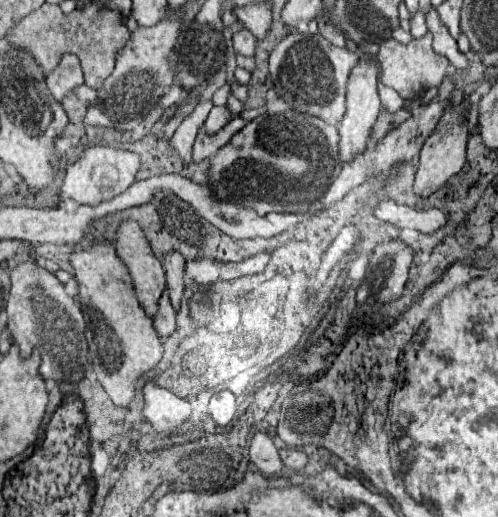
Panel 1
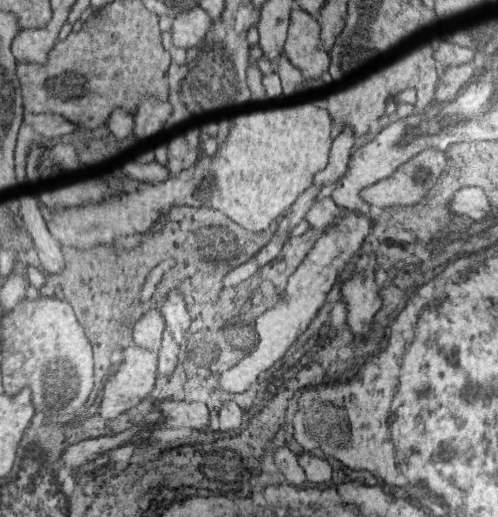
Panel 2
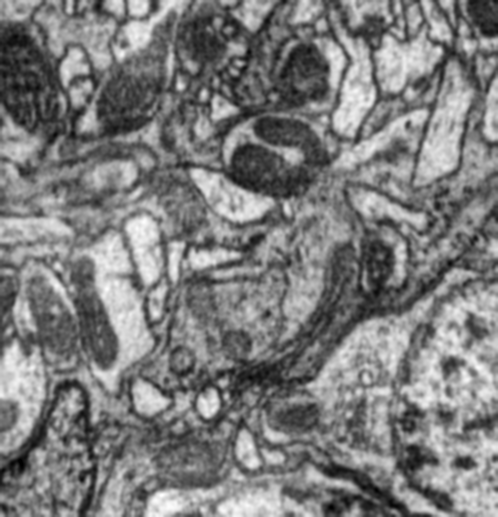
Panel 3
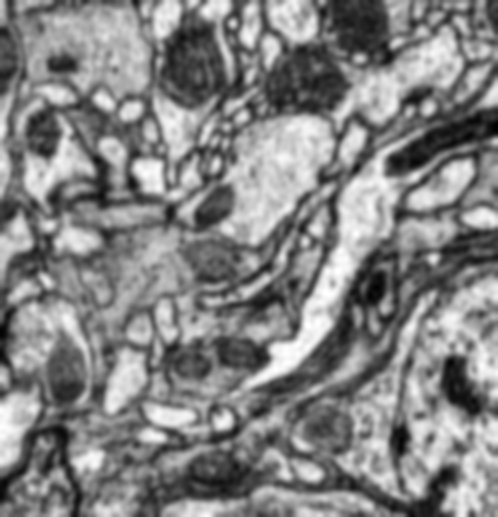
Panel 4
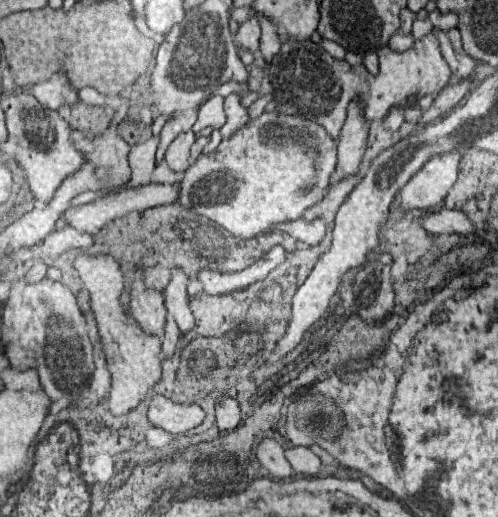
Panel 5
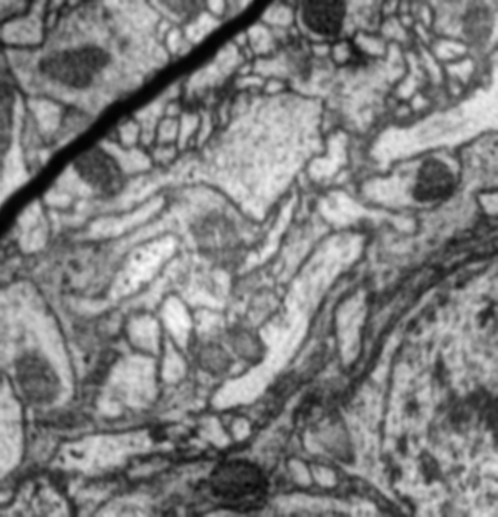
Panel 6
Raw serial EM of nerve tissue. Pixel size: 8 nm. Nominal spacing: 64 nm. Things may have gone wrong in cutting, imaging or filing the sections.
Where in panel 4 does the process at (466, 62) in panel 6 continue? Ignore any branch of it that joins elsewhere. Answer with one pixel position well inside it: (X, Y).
(476, 75)

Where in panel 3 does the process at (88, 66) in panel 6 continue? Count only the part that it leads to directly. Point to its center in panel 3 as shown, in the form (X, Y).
(92, 31)

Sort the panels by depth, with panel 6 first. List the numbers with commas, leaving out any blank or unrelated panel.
6, 2, 4, 5, 1, 3

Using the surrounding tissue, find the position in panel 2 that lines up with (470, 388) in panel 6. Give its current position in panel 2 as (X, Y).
(488, 376)

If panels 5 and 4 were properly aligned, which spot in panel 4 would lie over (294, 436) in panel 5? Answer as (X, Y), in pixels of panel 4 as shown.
(293, 443)

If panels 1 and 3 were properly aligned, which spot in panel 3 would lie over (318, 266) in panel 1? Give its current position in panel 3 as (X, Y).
(311, 262)

